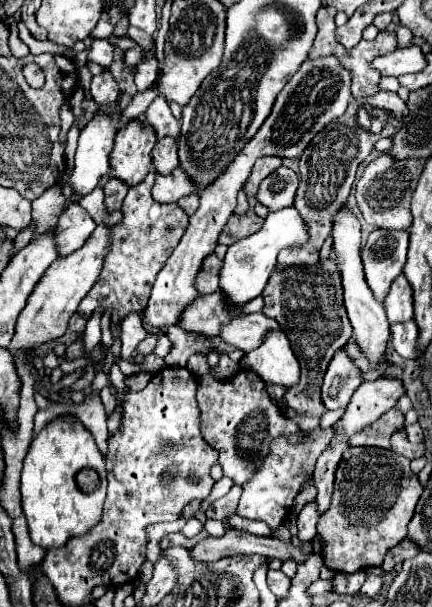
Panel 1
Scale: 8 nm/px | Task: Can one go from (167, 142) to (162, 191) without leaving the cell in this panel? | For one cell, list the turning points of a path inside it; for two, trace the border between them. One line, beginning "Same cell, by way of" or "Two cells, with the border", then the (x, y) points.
Two cells, with the border (157, 174), (170, 175), (172, 171), (175, 171), (180, 166)

